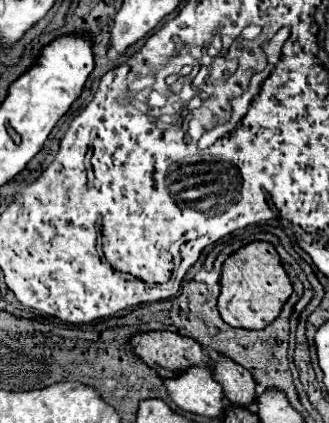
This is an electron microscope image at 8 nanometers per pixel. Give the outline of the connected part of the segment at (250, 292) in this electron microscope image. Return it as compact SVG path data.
M252 241L234 251L222 265L218 311L230 327L264 329L278 317L290 293L292 283L282 267L280 255L276 253L274 245L266 241Z

